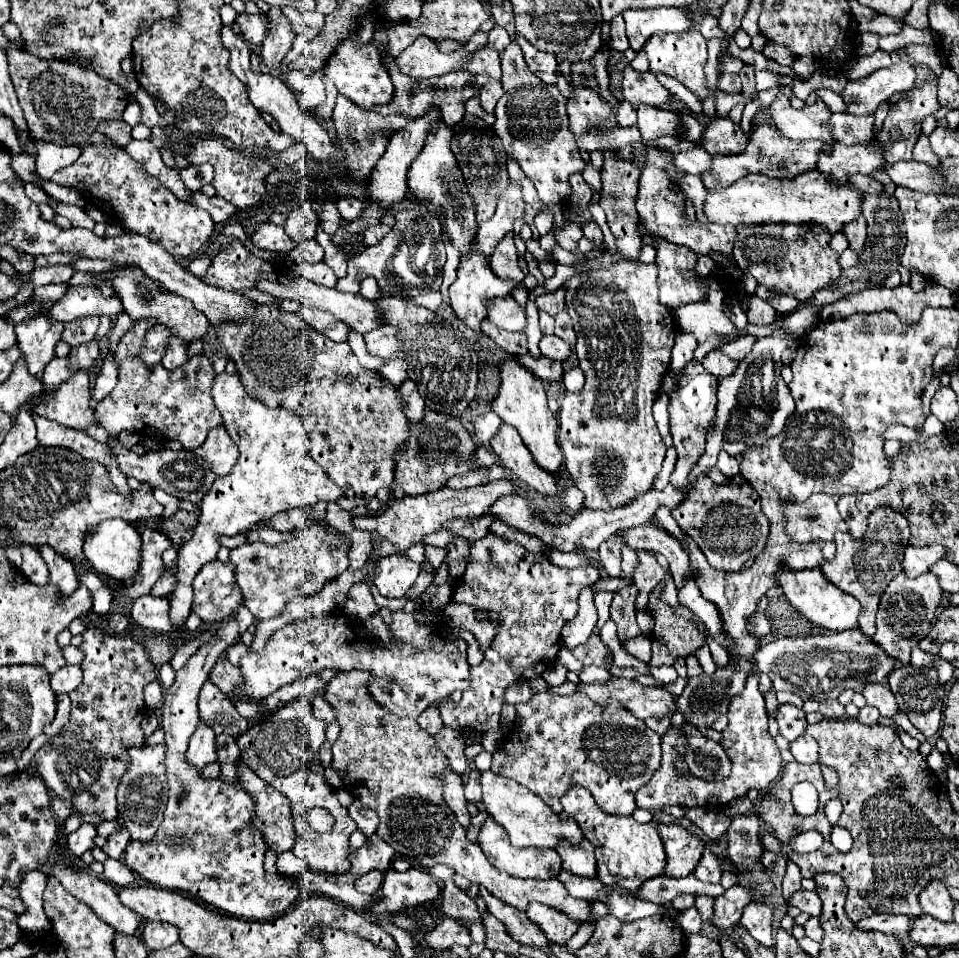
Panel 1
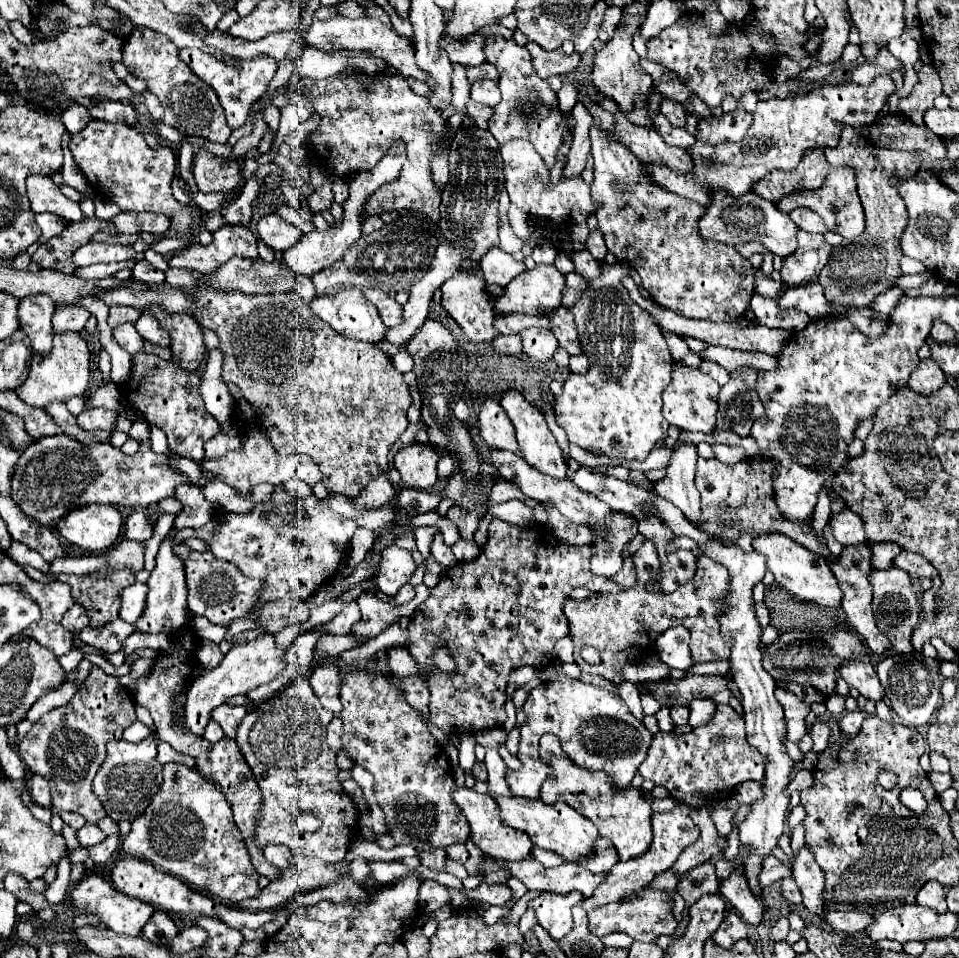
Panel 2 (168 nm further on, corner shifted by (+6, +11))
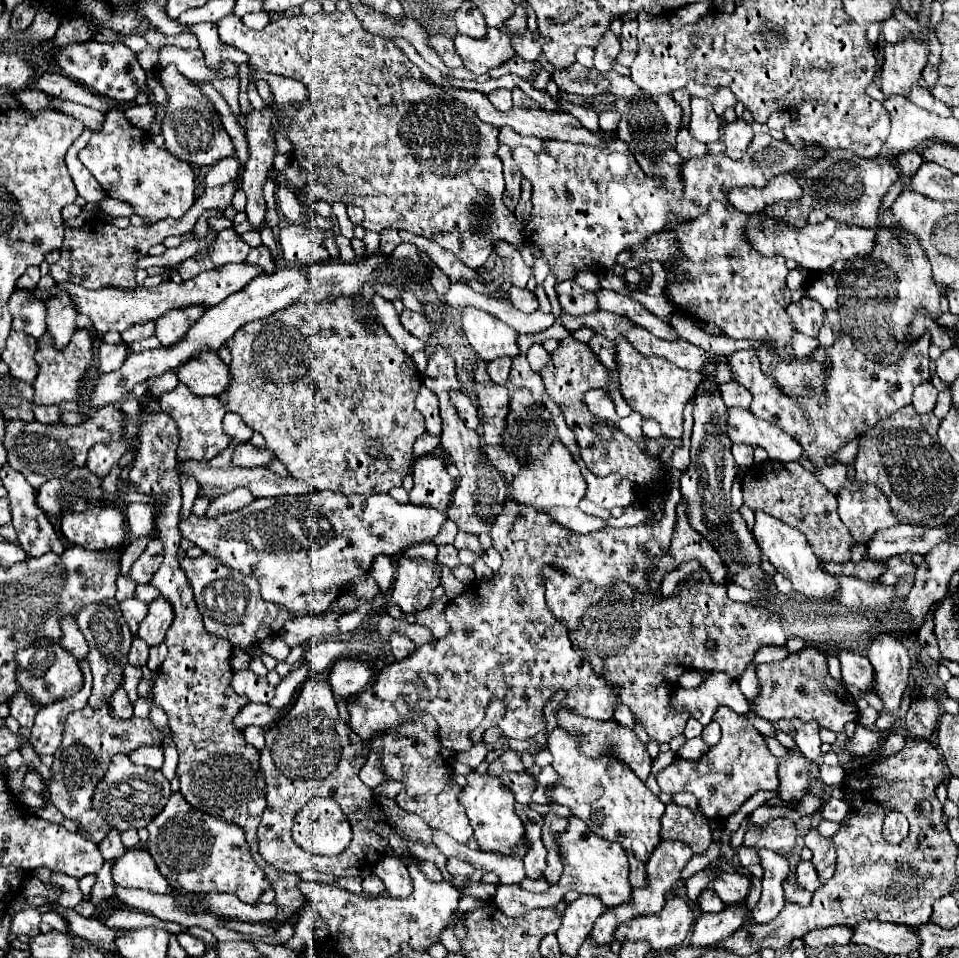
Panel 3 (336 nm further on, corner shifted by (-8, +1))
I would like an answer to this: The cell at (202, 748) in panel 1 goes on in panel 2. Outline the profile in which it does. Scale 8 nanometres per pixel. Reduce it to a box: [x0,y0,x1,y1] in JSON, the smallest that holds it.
[185,634,285,736]

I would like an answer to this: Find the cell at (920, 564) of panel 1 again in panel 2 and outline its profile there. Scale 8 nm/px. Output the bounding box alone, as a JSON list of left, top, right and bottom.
[871,542,901,568]

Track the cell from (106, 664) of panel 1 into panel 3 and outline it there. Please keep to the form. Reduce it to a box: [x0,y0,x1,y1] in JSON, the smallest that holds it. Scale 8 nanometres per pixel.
[49,702,163,842]

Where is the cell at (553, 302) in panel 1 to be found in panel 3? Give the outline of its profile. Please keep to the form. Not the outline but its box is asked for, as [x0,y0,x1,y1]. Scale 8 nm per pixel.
[595,288,679,340]

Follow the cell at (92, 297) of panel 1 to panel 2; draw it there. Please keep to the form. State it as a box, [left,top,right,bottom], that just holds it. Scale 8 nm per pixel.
[99,278,411,496]

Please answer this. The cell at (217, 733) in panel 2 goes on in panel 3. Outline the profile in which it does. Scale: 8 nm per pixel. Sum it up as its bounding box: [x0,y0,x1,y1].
[233,702,277,730]

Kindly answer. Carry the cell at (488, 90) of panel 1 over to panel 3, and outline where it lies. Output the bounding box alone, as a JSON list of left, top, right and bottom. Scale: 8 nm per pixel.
[487,88,511,112]

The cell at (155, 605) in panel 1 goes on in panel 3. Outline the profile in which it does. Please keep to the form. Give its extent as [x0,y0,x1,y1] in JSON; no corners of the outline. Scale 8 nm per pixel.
[119,598,149,634]

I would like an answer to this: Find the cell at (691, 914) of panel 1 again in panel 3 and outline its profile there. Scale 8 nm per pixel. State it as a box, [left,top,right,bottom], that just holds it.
[697,888,723,912]

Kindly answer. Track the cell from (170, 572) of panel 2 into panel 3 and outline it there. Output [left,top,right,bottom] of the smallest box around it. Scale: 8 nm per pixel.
[137,596,175,646]

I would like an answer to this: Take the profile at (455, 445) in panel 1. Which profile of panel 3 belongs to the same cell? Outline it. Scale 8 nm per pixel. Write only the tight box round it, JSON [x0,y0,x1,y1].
[409,454,455,512]

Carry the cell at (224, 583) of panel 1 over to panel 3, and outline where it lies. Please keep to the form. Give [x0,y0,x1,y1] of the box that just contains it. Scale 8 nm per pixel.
[181,554,293,648]

